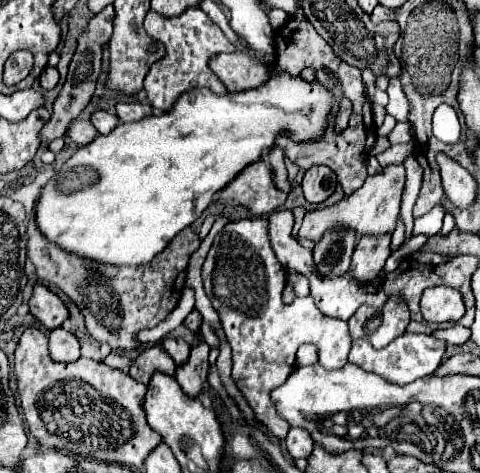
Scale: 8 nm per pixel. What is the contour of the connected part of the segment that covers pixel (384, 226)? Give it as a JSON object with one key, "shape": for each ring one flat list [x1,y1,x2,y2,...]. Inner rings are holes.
{"shape":[[390,164,382,172,368,176,364,186,358,188,354,194,350,194,346,200,328,208,316,208,316,210,306,212,300,232,298,232,300,238,318,240,330,228,354,228,358,236,360,234,392,234,396,228,398,214,400,214,404,180,406,180,404,164]]}

